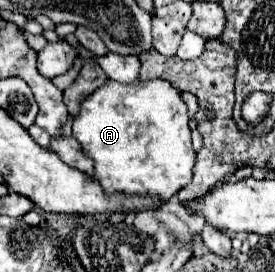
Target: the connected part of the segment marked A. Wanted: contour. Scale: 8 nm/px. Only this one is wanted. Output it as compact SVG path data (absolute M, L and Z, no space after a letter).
M105 80L91 96L81 102L81 110L73 122L73 138L81 144L83 152L95 160L95 180L101 182L105 192L129 192L151 194L161 200L169 200L191 180L191 168L195 164L195 150L191 148L191 130L187 126L189 110L181 98L181 92L167 80L135 80L121 84Z

